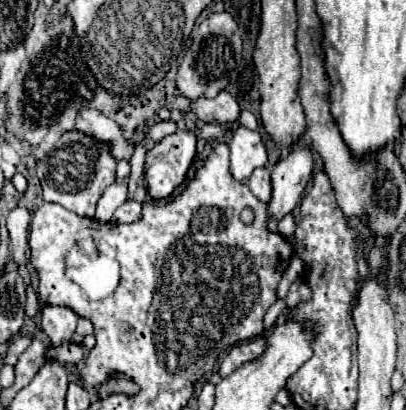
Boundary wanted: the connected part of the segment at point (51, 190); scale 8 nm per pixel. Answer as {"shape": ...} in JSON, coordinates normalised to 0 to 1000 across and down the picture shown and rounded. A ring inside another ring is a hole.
{"shape":[[[165,322],[155,327],[131,366],[91,400],[91,434],[101,439],[106,488],[135,493],[185,517],[190,527],[229,532],[239,488],[254,463],[283,444],[283,390],[268,376],[268,356],[239,346],[234,337],[209,332],[204,322]]]}

